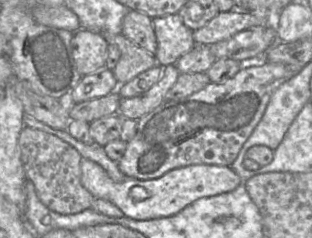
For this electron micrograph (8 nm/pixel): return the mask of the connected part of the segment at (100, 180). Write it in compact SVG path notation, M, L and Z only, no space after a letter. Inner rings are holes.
M82 159L81 184L94 198L114 203L125 216L136 220L170 217L195 201L235 190L240 177L230 166L189 165L171 170L157 179L140 180L127 177L121 182L113 181L98 163Z

